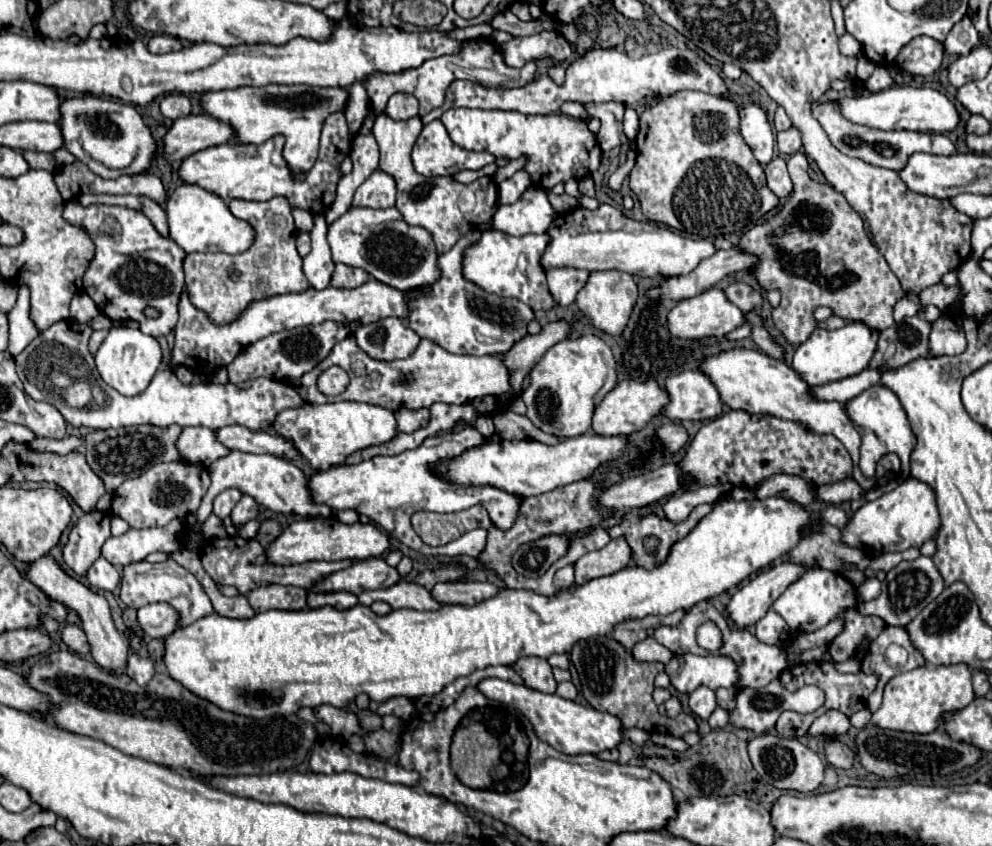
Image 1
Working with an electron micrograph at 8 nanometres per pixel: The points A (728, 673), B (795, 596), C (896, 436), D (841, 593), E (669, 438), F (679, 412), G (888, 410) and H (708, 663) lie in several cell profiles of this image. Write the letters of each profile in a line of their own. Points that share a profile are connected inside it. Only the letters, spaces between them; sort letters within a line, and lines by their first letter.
A H
B D
C G
E
F

